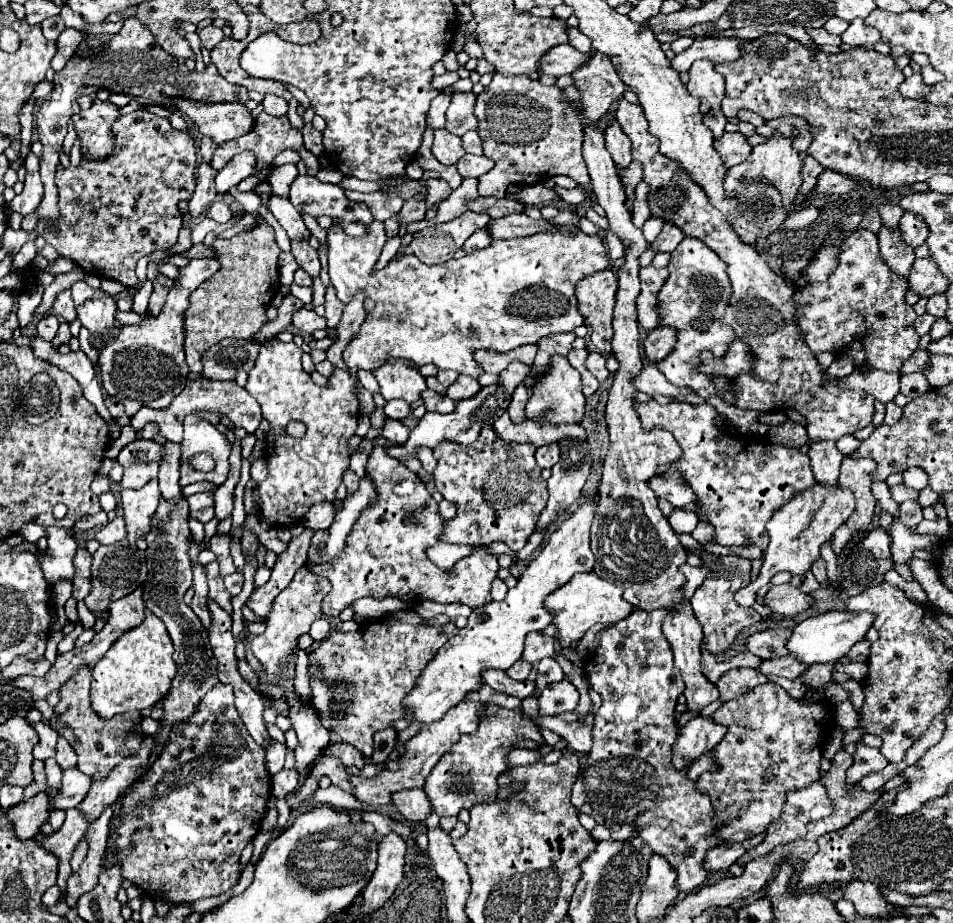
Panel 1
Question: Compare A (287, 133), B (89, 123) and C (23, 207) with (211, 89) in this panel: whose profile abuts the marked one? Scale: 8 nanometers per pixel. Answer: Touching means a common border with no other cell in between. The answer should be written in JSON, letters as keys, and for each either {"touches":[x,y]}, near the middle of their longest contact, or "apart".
{"A":"apart","B":{"touches":[75,114]},"C":{"touches":[41,182]}}

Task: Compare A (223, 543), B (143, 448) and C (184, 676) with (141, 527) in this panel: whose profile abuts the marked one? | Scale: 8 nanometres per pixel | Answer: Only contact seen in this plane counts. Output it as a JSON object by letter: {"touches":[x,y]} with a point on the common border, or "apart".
{"A":"apart","B":{"touches":[140,486]},"C":{"touches":[152,516]}}

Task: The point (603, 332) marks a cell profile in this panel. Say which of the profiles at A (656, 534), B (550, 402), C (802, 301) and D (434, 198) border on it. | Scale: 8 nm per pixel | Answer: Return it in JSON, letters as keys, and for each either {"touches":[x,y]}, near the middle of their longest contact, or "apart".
{"A":{"touches":[612,311]},"B":"apart","C":"apart","D":"apart"}

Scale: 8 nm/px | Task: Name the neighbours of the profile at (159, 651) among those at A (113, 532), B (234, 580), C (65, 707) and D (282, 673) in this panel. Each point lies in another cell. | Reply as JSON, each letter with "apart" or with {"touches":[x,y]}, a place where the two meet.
{"A":"apart","B":"apart","C":{"touches":[90,700]},"D":"apart"}

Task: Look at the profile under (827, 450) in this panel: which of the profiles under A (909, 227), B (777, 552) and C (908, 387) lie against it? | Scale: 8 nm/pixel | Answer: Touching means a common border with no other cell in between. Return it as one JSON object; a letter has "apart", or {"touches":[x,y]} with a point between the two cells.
{"A":"apart","B":{"touches":[825,484]},"C":"apart"}

